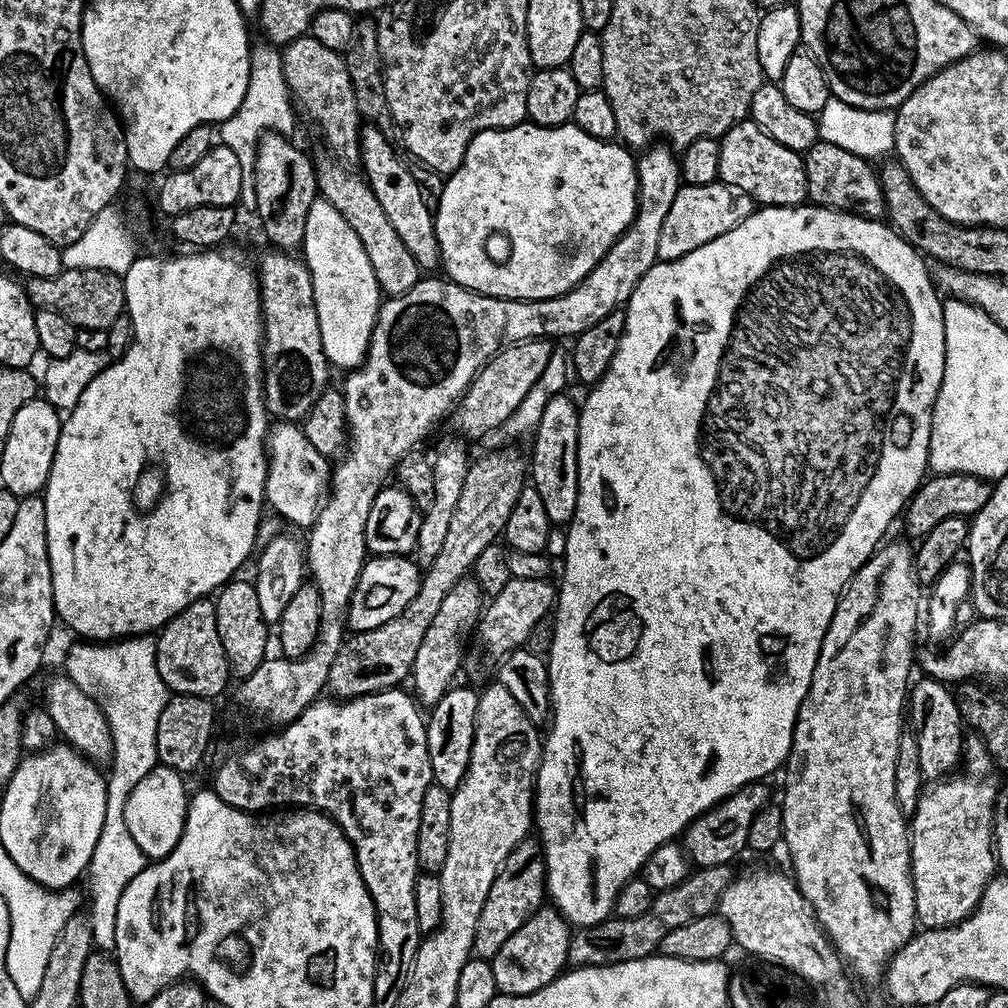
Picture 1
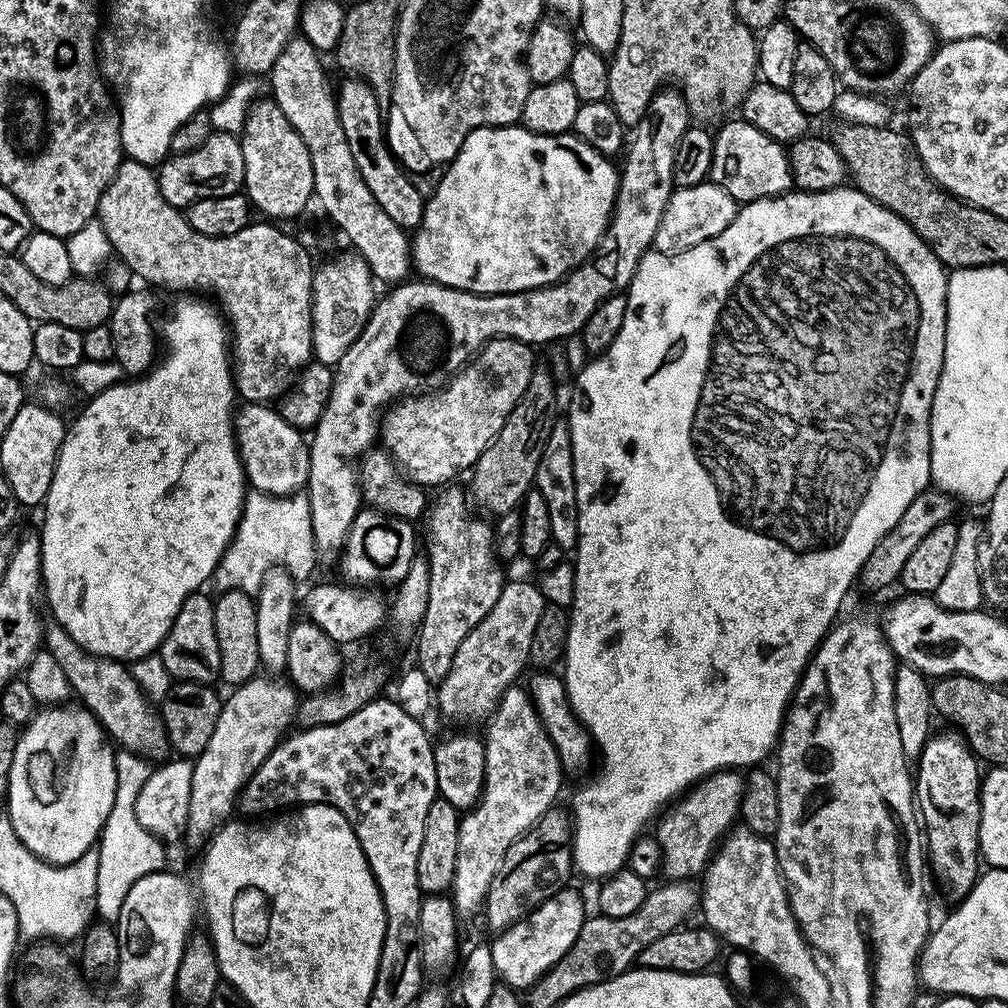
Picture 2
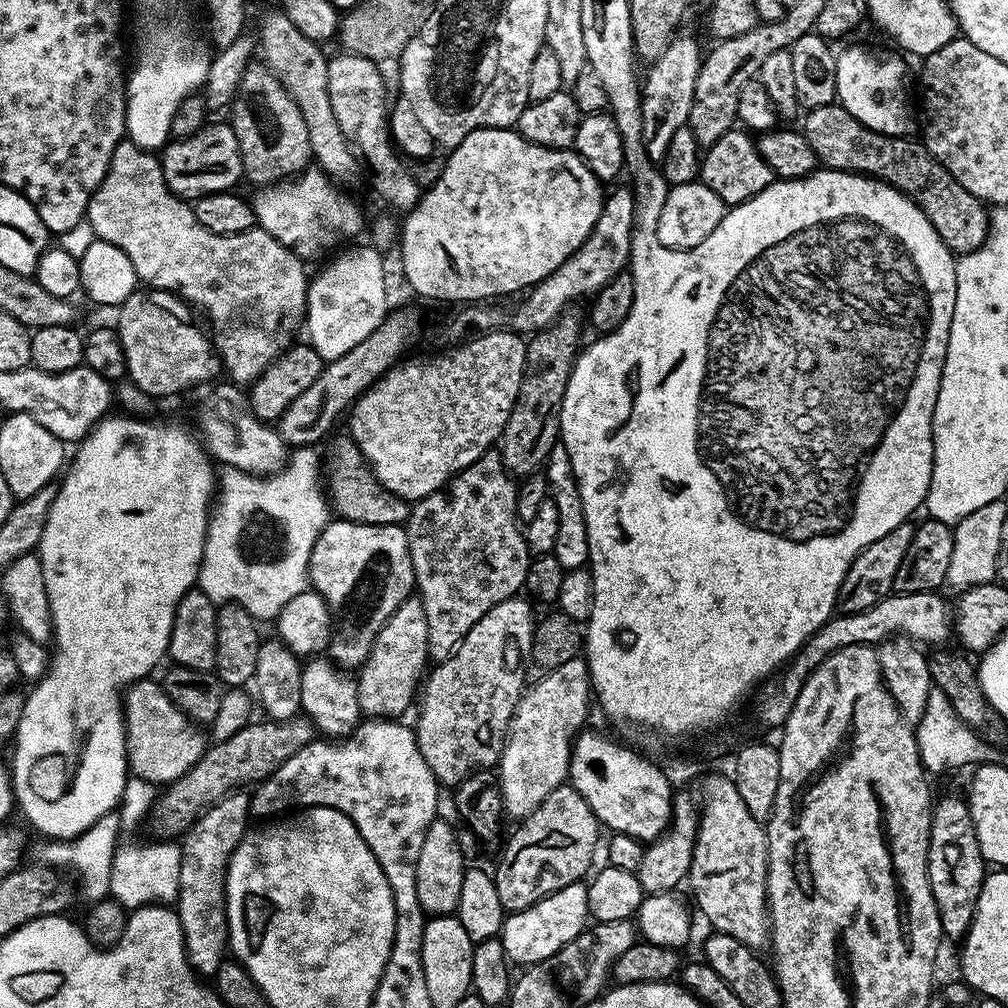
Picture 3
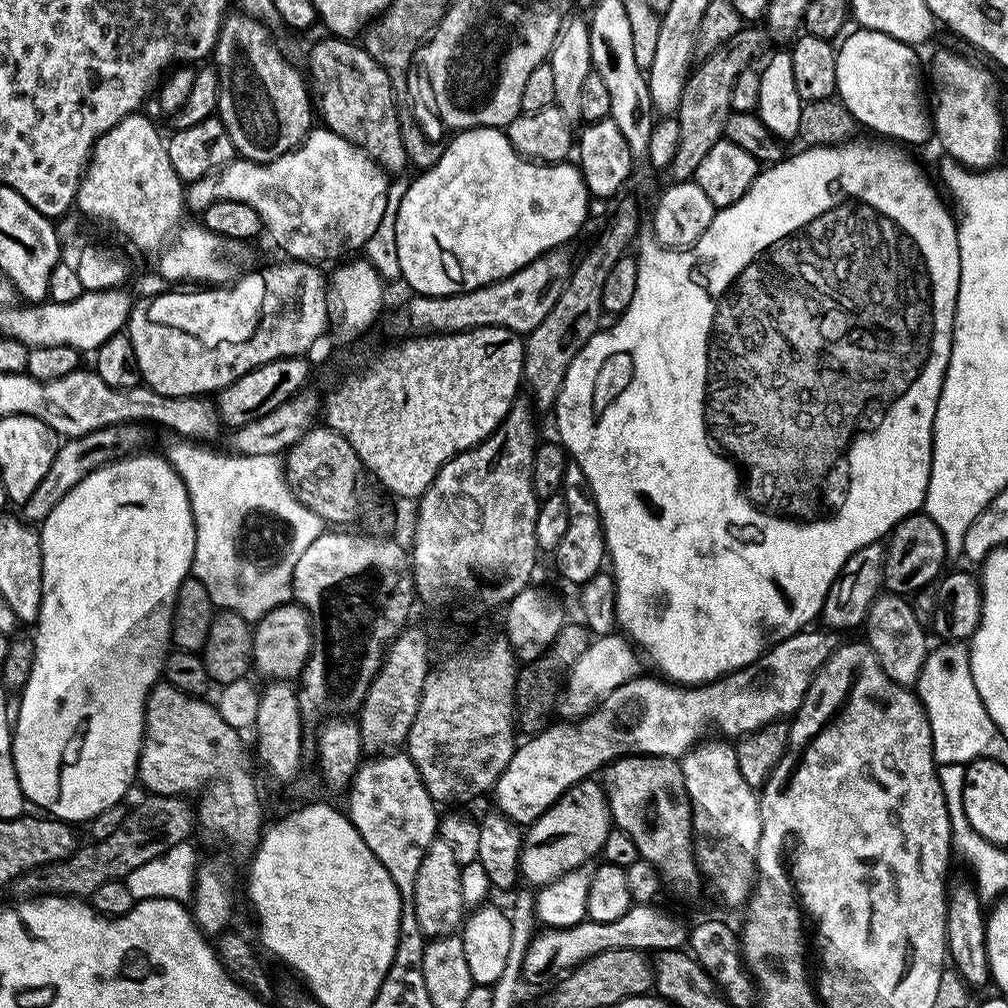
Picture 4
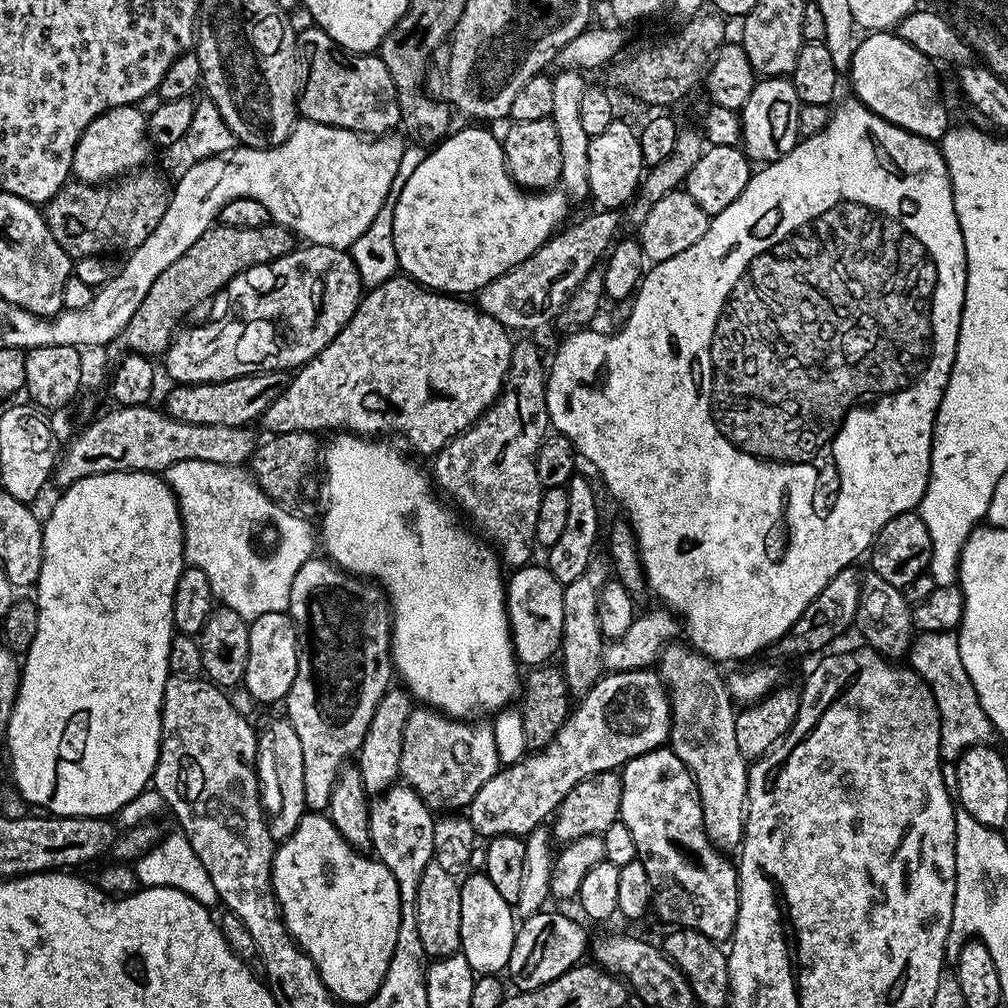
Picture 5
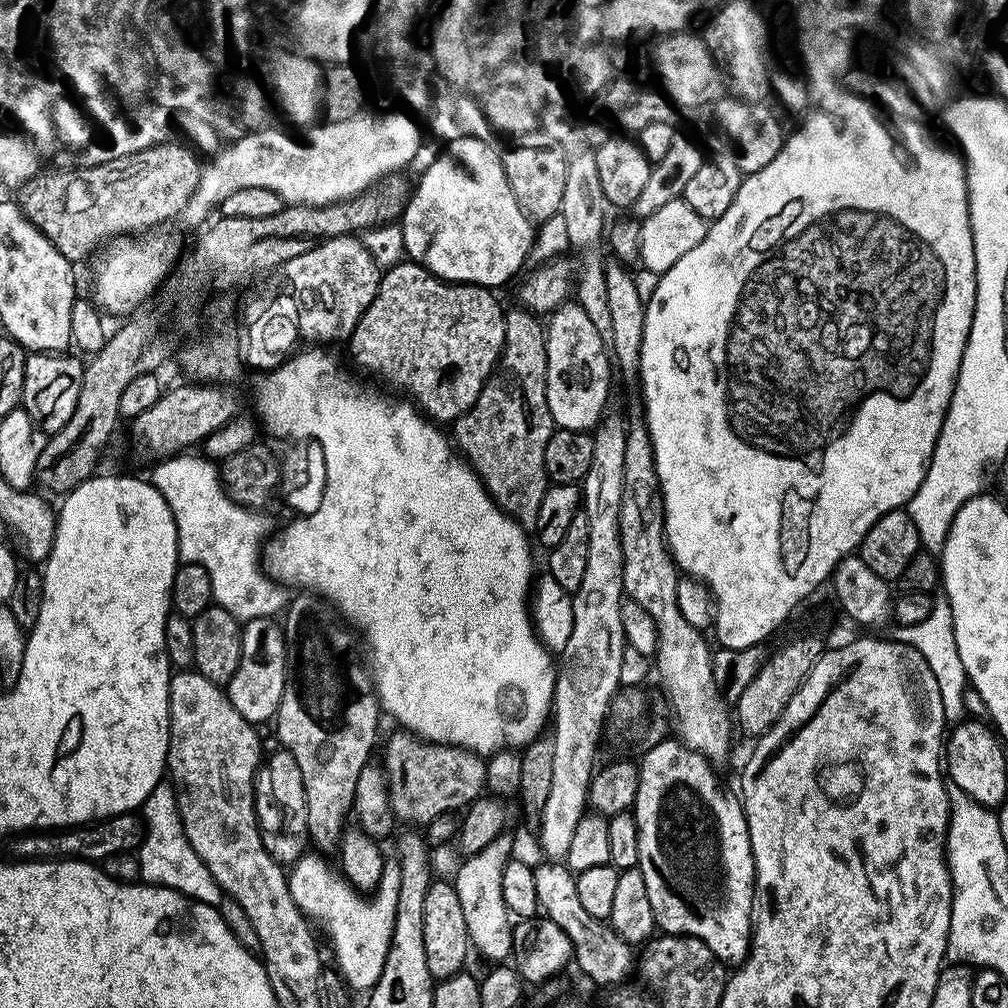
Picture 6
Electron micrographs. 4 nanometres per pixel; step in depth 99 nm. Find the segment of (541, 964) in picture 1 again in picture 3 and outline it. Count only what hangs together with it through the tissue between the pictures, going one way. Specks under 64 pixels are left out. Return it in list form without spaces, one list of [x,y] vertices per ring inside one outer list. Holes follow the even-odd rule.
[[[587,883],[562,886],[562,890],[534,902],[534,906],[505,915],[503,928],[498,935],[500,947],[503,955],[513,965],[514,963],[520,964],[519,966],[537,964],[550,958],[558,950],[562,950],[566,942],[578,938],[578,934],[584,931],[589,920]]]

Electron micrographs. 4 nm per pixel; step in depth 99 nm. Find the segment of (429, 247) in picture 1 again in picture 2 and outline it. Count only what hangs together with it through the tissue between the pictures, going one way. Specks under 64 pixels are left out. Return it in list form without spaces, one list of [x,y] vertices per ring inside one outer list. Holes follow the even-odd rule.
[[[344,78],[340,89],[334,92],[338,118],[342,122],[342,130],[346,130],[346,142],[350,142],[350,154],[354,154],[354,162],[358,162],[358,170],[362,174],[362,182],[370,186],[370,194],[374,194],[374,202],[390,214],[390,222],[398,222],[405,230],[419,228],[424,217],[426,197],[418,194],[416,184],[408,181],[408,176],[396,165],[388,144],[384,141],[384,116],[378,98],[365,86],[363,80]]]

